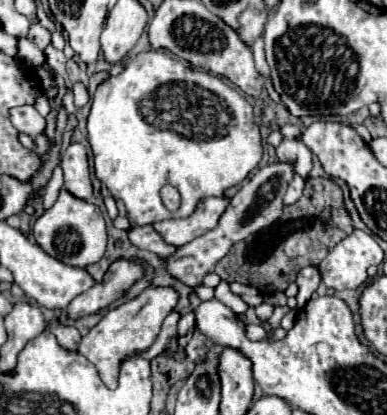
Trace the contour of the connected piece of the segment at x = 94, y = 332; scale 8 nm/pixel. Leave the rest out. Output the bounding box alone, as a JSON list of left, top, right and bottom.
[77,286,179,390]

